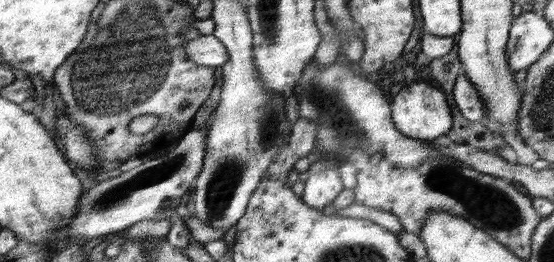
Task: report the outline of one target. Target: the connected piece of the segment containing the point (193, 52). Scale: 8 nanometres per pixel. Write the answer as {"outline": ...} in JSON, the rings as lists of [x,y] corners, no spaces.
{"outline":[[[213,34],[196,35],[186,41],[186,56],[197,65],[216,68],[230,59],[229,50]]]}

